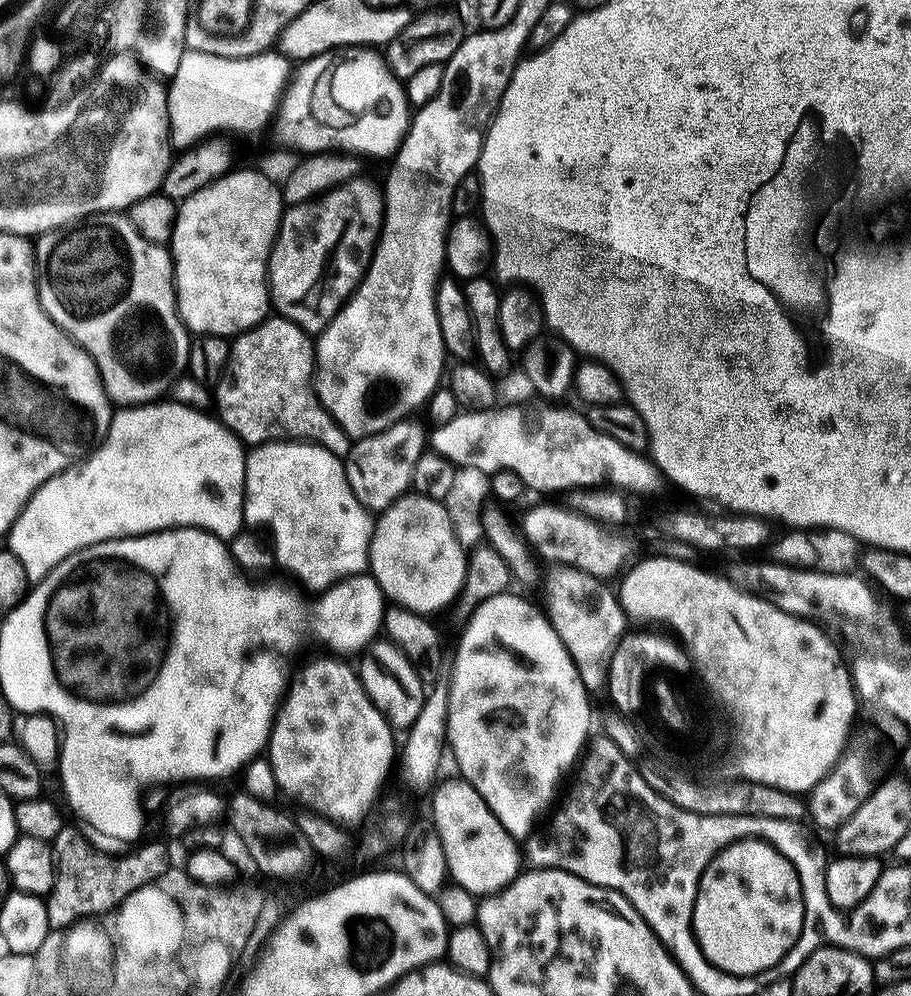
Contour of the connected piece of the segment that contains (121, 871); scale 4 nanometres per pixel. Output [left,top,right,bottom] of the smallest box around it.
[46,826,170,929]

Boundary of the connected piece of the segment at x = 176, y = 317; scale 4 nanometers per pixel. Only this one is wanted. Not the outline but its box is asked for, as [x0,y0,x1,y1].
[34,214,193,406]

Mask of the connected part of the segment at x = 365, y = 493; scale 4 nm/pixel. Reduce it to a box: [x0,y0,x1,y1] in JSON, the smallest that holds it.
[343,418,426,514]

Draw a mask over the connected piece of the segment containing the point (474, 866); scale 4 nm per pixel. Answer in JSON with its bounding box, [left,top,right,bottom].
[430,778,521,894]

